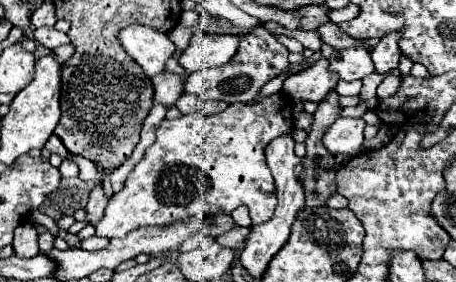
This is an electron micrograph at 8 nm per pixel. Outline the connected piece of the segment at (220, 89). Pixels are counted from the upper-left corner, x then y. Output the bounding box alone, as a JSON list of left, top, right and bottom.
[186,26,290,104]

